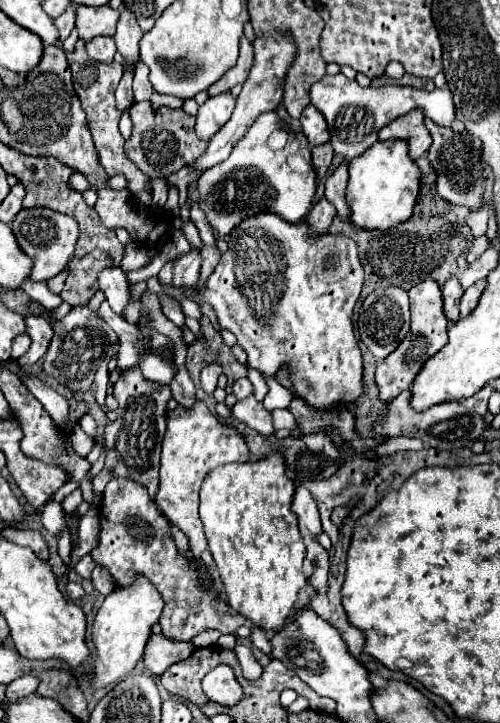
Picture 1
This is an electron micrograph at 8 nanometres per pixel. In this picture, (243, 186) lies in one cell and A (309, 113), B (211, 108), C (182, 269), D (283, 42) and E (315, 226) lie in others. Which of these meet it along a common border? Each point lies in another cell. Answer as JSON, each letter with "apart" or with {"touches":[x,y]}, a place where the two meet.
{"A":{"touches":[306,139]},"B":"apart","C":"apart","D":{"touches":[238,140]},"E":{"touches":[308,212]}}

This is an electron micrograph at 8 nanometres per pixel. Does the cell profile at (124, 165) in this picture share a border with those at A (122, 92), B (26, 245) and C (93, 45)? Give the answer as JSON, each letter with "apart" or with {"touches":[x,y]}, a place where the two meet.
{"A":{"touches":[114,94]},"B":"apart","C":{"touches":[101,62]}}

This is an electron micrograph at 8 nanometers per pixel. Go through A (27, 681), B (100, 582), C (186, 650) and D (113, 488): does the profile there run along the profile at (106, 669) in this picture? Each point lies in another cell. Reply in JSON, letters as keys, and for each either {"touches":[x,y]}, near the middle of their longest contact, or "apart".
{"A":"apart","B":{"touches":[110,592]},"C":{"touches":[145,646]},"D":{"touches":[153,586]}}

